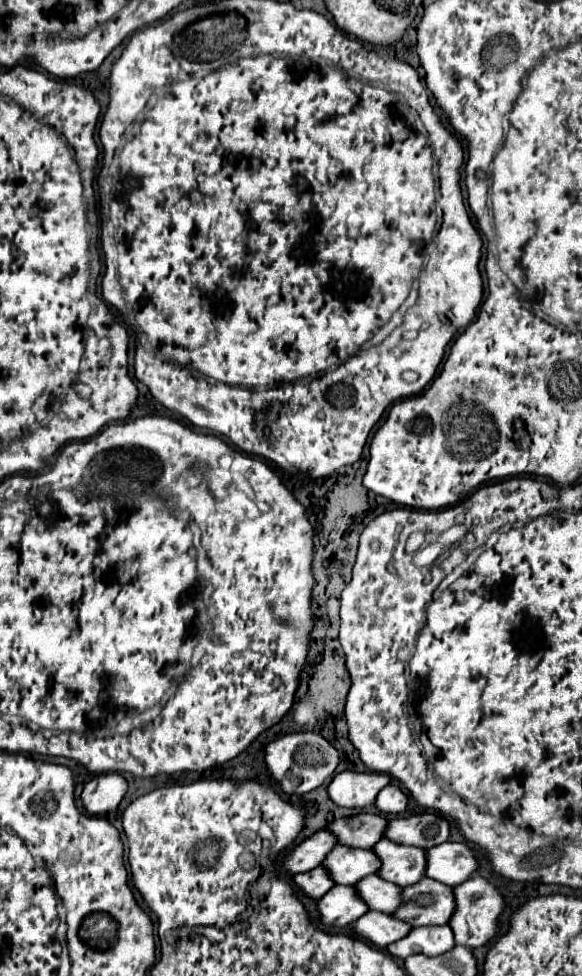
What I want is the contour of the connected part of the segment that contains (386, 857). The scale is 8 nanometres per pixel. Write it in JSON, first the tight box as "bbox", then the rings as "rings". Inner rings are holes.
{"bbox":[374,839,426,887],"rings":[[[380,839],[374,849],[382,861],[378,875],[394,885],[406,887],[424,877],[426,871],[426,853],[420,847],[404,847],[388,839]]]}

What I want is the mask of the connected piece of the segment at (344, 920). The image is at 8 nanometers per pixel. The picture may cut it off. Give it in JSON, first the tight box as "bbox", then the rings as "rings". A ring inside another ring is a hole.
{"bbox":[318,885,366,927],"rings":[[[334,885],[322,899],[318,899],[320,921],[326,927],[346,927],[366,913],[366,905],[356,895],[354,887]]]}

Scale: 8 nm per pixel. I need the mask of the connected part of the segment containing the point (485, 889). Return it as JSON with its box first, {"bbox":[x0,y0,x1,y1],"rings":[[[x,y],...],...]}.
{"bbox":[448,877,504,949],"rings":[[[472,877],[452,889],[454,889],[454,899],[456,899],[456,911],[454,911],[454,917],[450,917],[448,925],[456,937],[456,943],[470,949],[488,943],[496,933],[496,921],[504,909],[502,895],[484,877]]]}

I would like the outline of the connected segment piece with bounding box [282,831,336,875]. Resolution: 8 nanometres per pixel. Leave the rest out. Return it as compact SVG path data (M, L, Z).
M318 831L314 835L310 835L308 839L304 839L302 843L298 843L284 859L282 859L282 869L286 873L304 873L310 871L314 867L318 867L324 857L332 851L332 847L336 845L336 839L332 837L332 833L328 831Z

